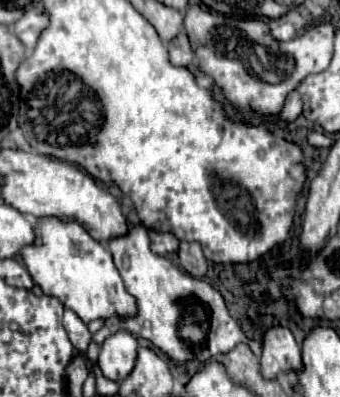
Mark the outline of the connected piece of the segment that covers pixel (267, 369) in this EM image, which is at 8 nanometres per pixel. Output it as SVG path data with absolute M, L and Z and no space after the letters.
M269 327L261 337L261 373L275 379L279 371L301 369L301 347L287 327Z

